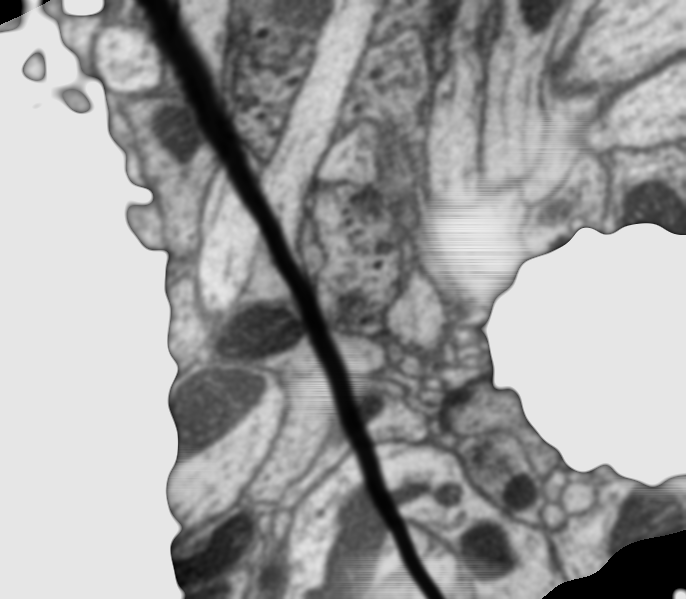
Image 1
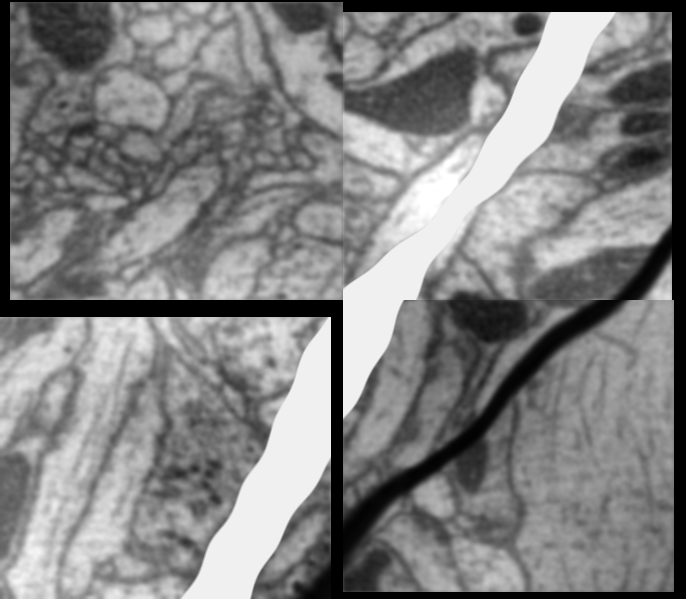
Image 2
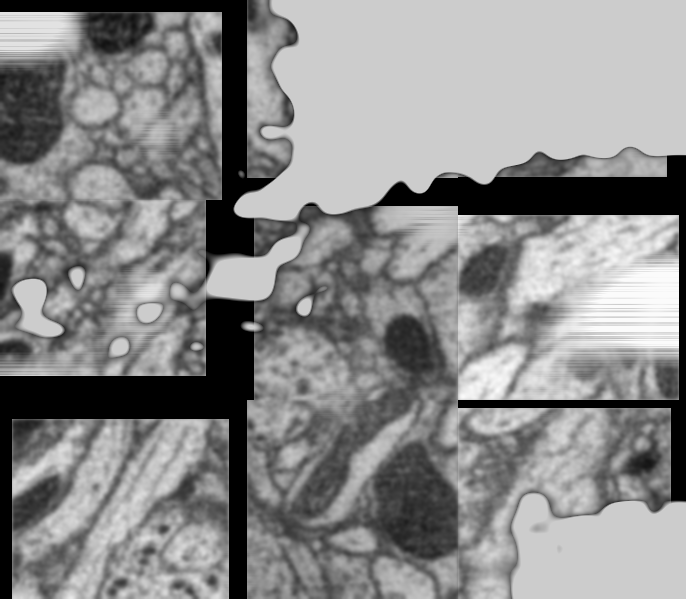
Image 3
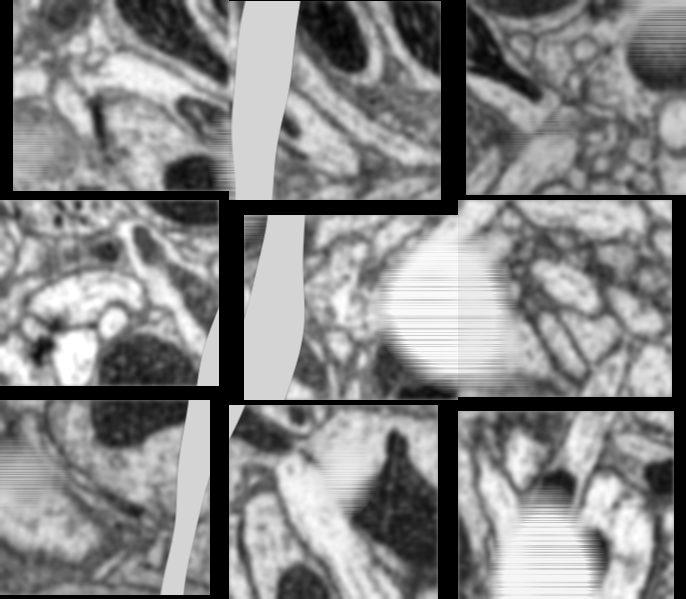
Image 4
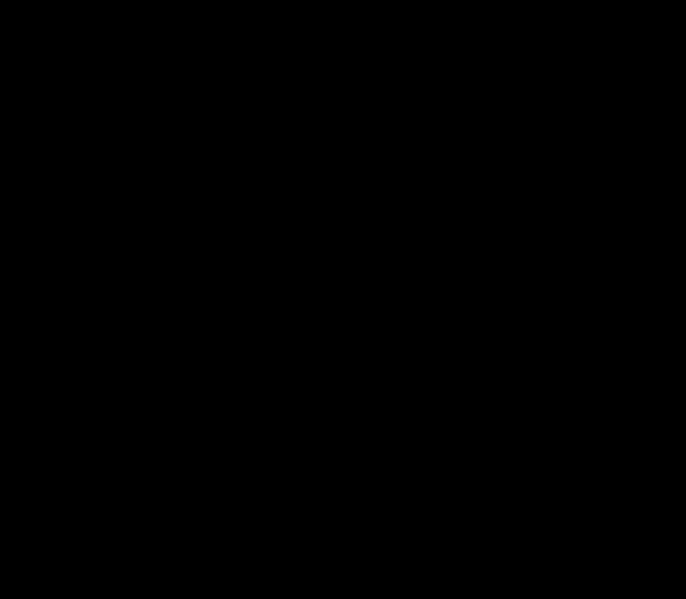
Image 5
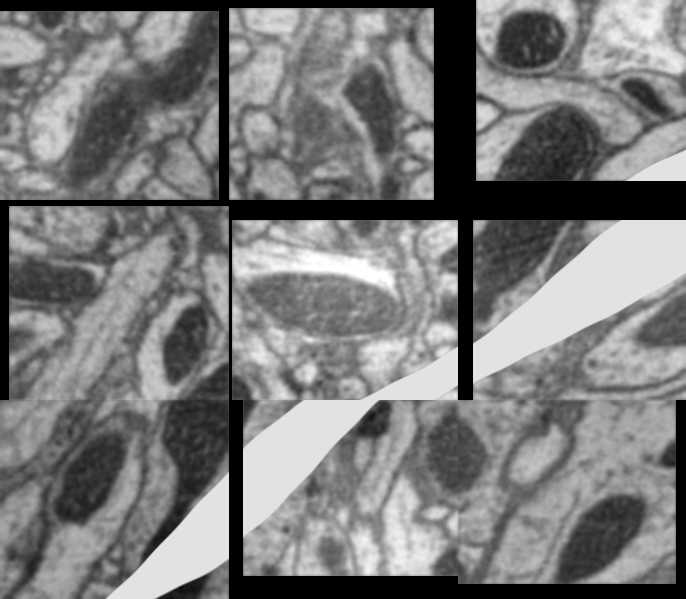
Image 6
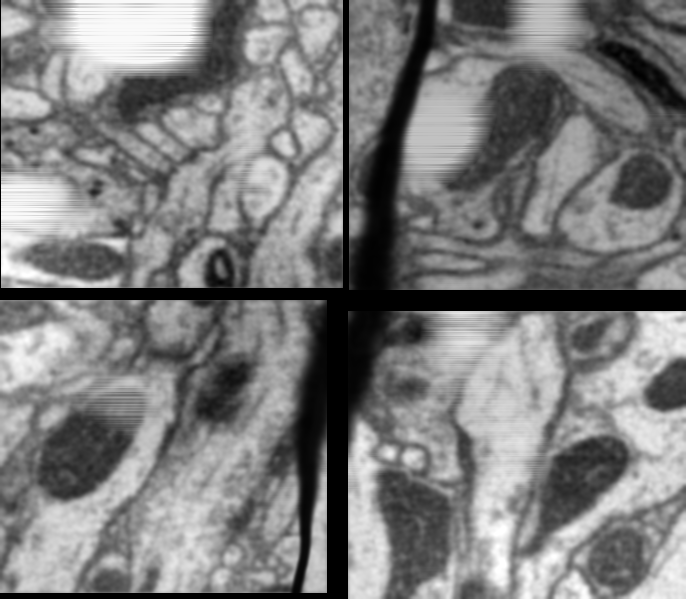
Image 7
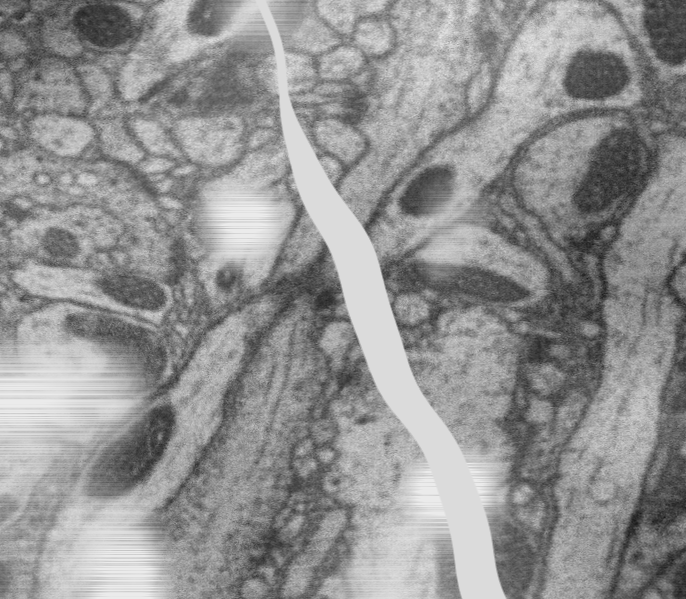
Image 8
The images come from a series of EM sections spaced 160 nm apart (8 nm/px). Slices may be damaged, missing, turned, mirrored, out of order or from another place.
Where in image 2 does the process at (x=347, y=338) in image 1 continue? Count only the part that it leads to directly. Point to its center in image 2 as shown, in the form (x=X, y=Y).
(x=334, y=222)

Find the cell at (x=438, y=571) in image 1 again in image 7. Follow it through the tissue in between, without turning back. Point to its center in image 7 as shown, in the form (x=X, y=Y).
(x=270, y=178)

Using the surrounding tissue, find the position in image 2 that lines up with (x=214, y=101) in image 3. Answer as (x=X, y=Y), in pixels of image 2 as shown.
(x=266, y=17)

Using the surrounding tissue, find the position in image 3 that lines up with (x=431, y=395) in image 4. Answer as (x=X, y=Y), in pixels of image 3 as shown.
(x=403, y=309)

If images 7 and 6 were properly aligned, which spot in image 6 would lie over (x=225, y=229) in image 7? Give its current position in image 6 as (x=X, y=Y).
(x=209, y=261)

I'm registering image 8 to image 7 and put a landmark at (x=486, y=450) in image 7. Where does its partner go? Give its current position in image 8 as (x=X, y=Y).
(x=578, y=491)

